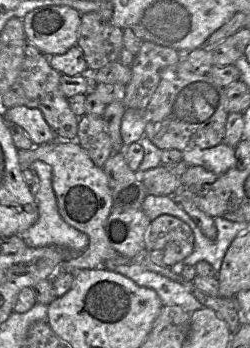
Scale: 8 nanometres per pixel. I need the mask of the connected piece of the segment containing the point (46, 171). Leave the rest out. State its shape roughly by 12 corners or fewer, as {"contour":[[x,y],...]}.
{"contour":[[35,160],[38,220],[21,236],[28,247],[59,246],[79,255],[88,236],[61,217],[52,168]]}

